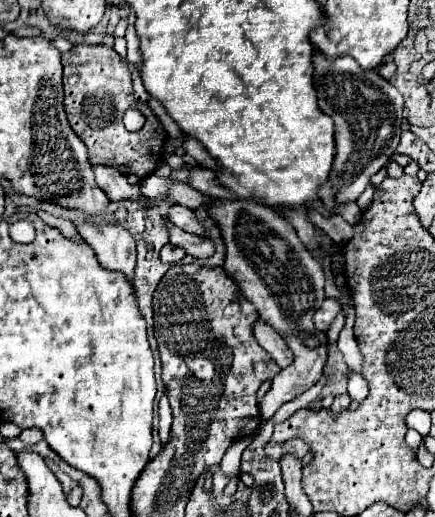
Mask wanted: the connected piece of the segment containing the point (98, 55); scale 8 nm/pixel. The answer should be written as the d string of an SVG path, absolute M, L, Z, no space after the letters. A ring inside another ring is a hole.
M79 43L63 53L63 87L67 119L89 149L89 163L111 165L123 173L135 173L141 179L151 175L157 165L163 163L163 145L169 137L149 105L139 105L135 101L129 63L123 61L113 47ZM137 105L143 109L147 123L141 131L131 133L123 127L123 113ZM153 135L161 135L161 139Z

